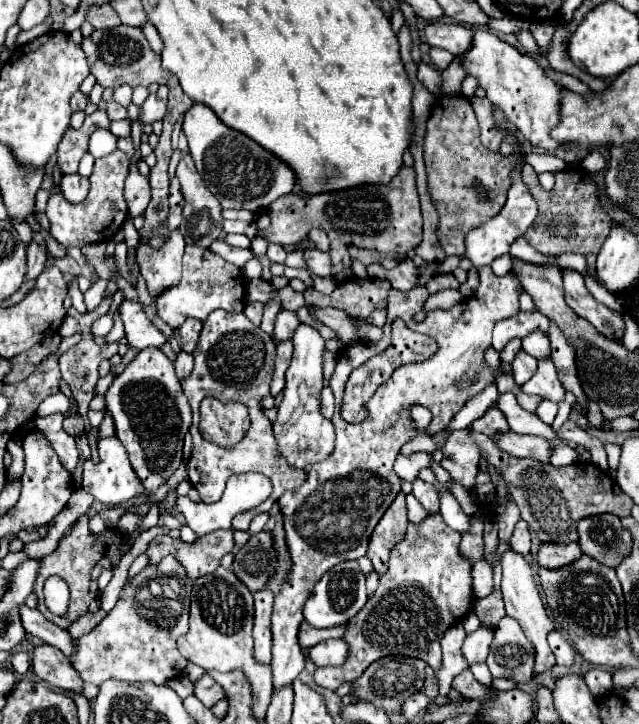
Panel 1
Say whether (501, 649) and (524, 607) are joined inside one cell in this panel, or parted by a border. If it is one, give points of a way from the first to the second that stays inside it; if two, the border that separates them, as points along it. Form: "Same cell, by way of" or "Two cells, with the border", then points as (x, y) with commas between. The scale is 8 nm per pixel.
Two cells, with the border (507, 615), (520, 624), (527, 639), (533, 644), (535, 650), (533, 671), (535, 675)

